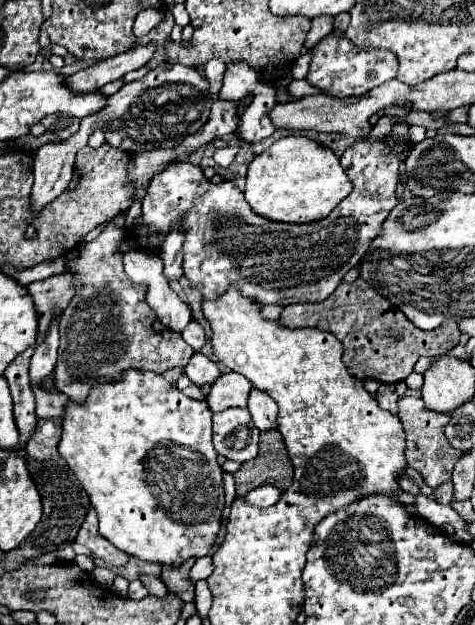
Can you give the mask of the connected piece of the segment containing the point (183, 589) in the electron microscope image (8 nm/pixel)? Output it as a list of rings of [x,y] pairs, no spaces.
[[[188,558],[188,562],[182,562],[180,566],[162,566],[162,578],[168,590],[178,594],[184,602],[194,600],[194,582],[188,582],[188,572],[192,568],[196,558]]]

